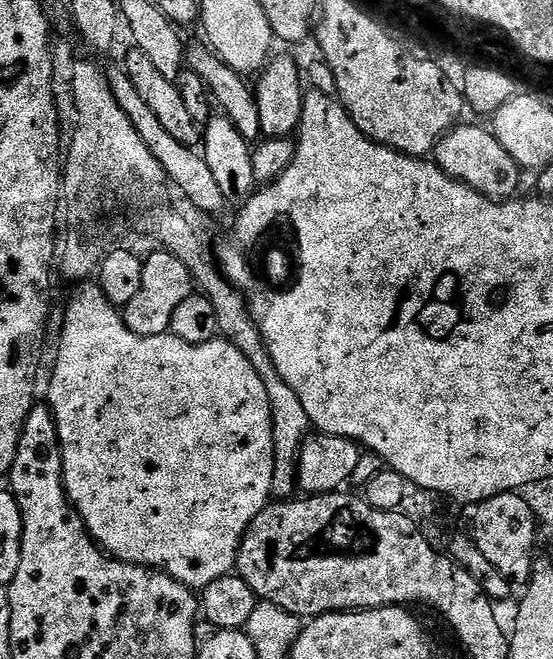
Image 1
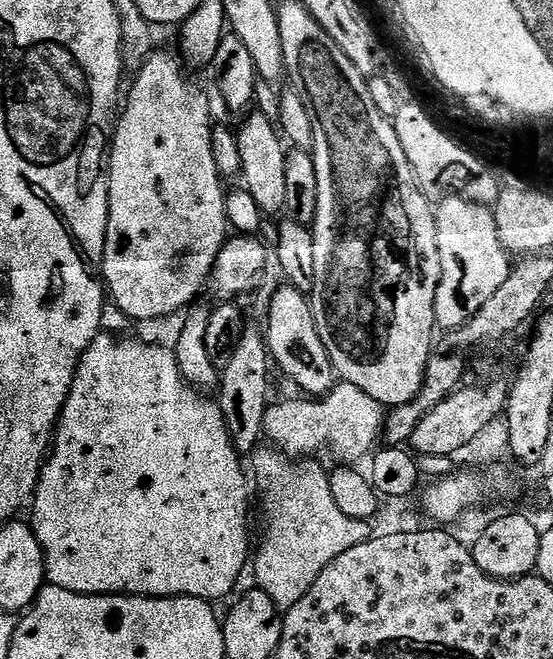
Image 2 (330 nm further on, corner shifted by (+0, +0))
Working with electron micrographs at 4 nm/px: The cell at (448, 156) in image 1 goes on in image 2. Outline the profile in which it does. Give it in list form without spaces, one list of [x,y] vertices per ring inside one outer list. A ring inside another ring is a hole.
[[[449,194],[435,205],[436,229],[438,230],[438,258],[442,262],[442,274],[438,294],[434,302],[434,314],[436,323],[441,329],[455,330],[463,324],[475,318],[478,310],[490,302],[490,298],[506,282],[506,278],[512,273],[514,264],[510,259],[510,253],[500,241],[498,226],[496,225],[496,213],[491,207],[476,204],[462,195]]]

